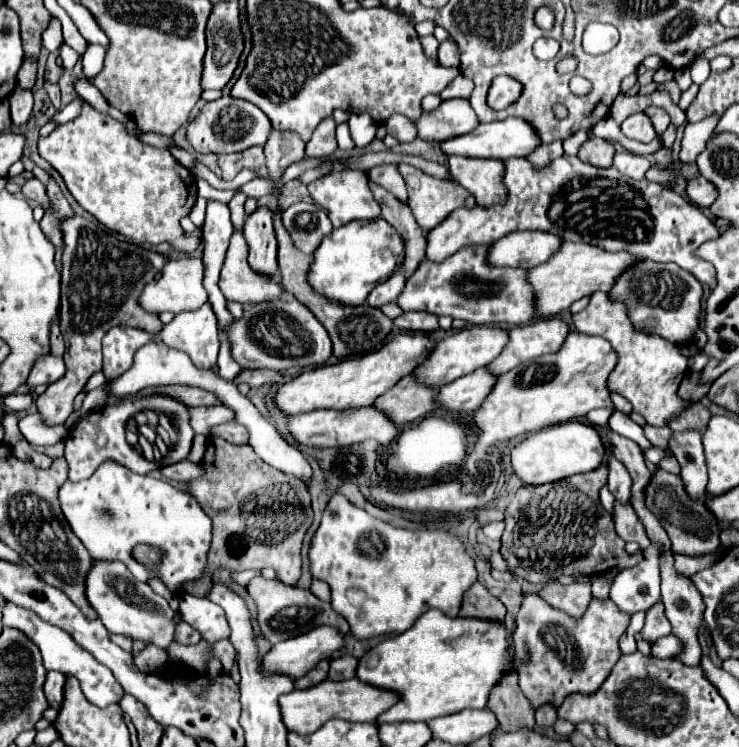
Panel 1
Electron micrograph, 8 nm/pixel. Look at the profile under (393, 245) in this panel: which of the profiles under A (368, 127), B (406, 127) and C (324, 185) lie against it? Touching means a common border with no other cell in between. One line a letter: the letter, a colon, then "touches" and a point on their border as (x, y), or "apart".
A: apart
B: apart
C: touches (357, 220)

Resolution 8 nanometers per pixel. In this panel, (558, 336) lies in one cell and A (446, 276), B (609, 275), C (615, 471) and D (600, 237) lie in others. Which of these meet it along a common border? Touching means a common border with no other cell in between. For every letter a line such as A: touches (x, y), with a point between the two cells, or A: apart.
A: touches (519, 324)
B: touches (544, 318)
C: apart
D: apart

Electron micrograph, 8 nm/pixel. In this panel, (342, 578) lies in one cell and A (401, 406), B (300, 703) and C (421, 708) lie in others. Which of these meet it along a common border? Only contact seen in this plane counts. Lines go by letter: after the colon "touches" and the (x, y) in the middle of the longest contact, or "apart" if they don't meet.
A: apart
B: apart
C: touches (419, 616)

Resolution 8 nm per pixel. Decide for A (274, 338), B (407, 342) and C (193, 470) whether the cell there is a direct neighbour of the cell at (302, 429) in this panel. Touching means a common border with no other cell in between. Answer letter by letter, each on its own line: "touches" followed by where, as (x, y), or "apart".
A: apart
B: touches (330, 409)
C: apart

